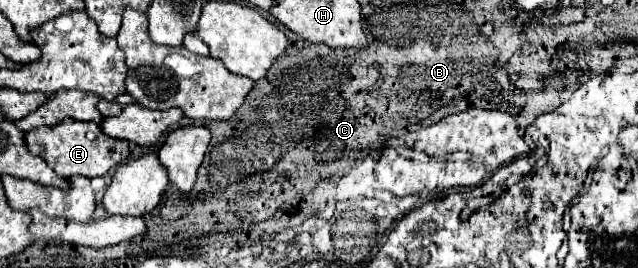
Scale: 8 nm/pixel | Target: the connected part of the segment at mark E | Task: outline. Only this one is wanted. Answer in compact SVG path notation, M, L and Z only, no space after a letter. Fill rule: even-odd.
M64 121L62 125L54 127L40 127L34 129L26 135L26 145L28 149L42 157L60 177L74 177L74 175L84 175L84 177L96 177L96 175L106 175L112 167L124 163L130 155L130 143L112 139L102 133L100 125L88 123L88 121Z

